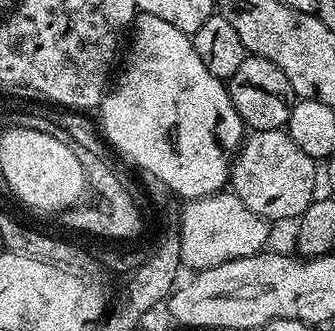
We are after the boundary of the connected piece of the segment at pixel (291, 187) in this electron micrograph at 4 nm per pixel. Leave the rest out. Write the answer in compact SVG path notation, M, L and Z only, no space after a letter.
M286 129L257 130L244 137L243 145L239 147L235 161L231 163L229 186L233 193L240 198L242 204L249 208L250 212L255 212L257 216L266 219L268 223L275 224L282 218L298 220L305 212L305 208L309 208L309 204L317 197L315 166L317 166L316 159L301 152L301 148L297 148L297 144Z

